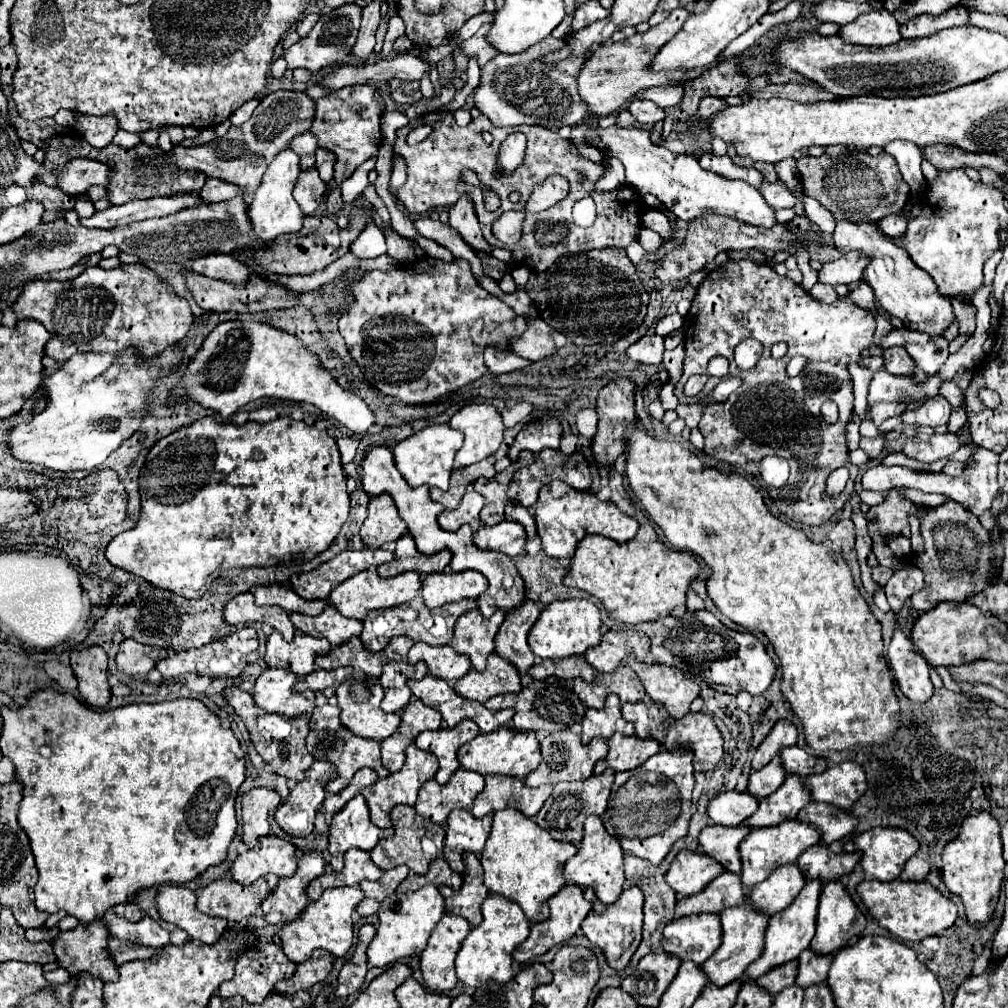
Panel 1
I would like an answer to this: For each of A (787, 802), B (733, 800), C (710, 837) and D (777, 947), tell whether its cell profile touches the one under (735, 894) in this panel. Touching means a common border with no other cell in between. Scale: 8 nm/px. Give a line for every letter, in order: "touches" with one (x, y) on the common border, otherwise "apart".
A: apart
B: apart
C: touches (731, 871)
D: apart

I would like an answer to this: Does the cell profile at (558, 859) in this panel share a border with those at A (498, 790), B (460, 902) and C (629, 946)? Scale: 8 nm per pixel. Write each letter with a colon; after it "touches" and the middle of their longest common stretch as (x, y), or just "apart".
A: touches (515, 809)
B: touches (483, 878)
C: apart

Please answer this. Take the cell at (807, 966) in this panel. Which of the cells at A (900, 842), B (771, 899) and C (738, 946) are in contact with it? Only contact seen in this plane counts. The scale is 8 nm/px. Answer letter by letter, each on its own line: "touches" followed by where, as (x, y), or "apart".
A: apart
B: apart
C: apart

